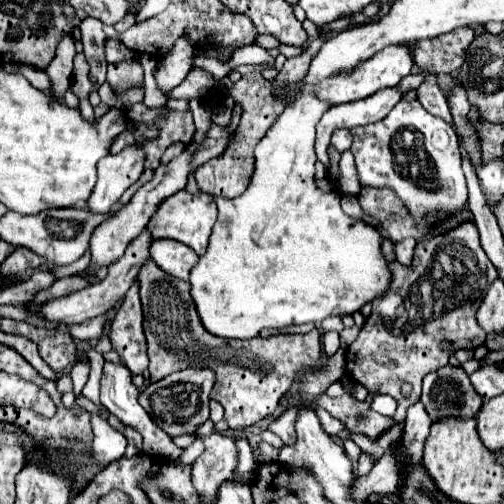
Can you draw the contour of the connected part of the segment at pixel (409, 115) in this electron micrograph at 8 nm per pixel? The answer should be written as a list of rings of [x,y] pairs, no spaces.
[[[417,99],[399,101],[383,120],[351,128],[351,134],[359,184],[363,188],[391,188],[409,208],[417,228],[429,226],[429,214],[453,216],[467,202],[457,134],[451,124],[427,112]]]

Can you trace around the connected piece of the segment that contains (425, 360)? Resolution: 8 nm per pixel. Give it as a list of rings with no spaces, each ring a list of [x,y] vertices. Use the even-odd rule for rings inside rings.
[[[463,222],[457,228],[435,236],[431,240],[421,240],[415,246],[413,264],[405,266],[397,260],[389,264],[391,284],[389,290],[373,300],[373,310],[365,320],[357,340],[347,348],[347,372],[349,376],[363,384],[369,390],[367,400],[361,404],[357,400],[349,400],[349,396],[329,398],[323,394],[319,398],[319,406],[325,408],[333,418],[339,418],[347,424],[347,430],[357,434],[367,434],[369,438],[379,436],[389,424],[397,424],[405,420],[405,412],[411,404],[415,404],[421,396],[421,380],[445,366],[449,362],[449,354],[439,348],[441,340],[451,340],[453,350],[459,348],[477,348],[485,344],[483,328],[475,320],[475,312],[485,296],[489,284],[497,278],[497,270],[483,252],[479,244],[479,232],[475,222]],[[437,238],[443,238],[443,252],[439,252],[443,266],[441,276],[435,276],[433,270],[437,266]],[[457,264],[459,268],[453,268]],[[401,382],[411,384],[411,394],[401,394]],[[375,394],[389,394],[397,400],[397,414],[387,420],[385,416],[371,410],[371,402]]]

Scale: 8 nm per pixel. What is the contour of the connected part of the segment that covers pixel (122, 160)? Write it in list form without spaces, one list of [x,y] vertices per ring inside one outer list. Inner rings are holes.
[[[127,146],[115,156],[99,160],[99,180],[87,200],[87,206],[95,214],[107,214],[111,206],[123,196],[123,192],[135,184],[143,172],[145,154],[141,148]]]

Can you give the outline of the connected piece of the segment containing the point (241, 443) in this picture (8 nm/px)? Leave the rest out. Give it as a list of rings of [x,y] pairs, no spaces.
[[[238,438],[235,441],[236,446],[239,449],[239,466],[237,470],[241,474],[245,474],[245,478],[251,482],[253,476],[255,476],[255,464],[253,464],[253,450],[246,439]]]

